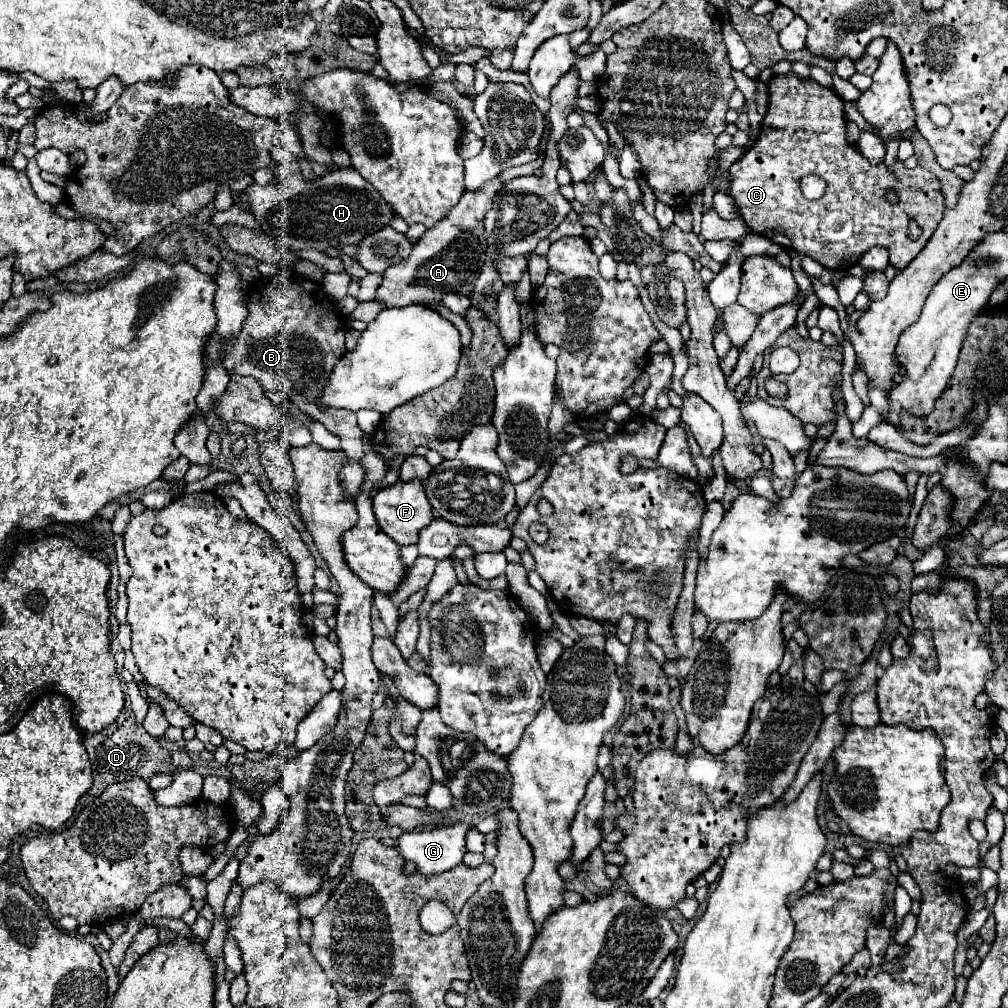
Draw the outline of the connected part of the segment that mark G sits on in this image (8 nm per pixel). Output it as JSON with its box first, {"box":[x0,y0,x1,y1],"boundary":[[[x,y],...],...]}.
{"box":[395,822,469,876],"boundary":[[[455,822],[455,824],[449,824],[449,826],[423,830],[423,832],[403,832],[401,838],[395,840],[395,846],[399,848],[405,862],[413,862],[417,866],[419,874],[433,876],[433,874],[441,874],[441,872],[447,872],[447,870],[455,868],[463,860],[463,856],[467,852],[465,850],[467,830],[469,830],[469,824]]]}

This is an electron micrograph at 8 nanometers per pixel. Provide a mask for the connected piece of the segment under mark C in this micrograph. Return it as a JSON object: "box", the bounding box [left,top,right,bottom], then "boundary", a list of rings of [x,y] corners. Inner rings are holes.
{"box":[729,72,945,270],"boundary":[[[787,72],[775,74],[767,84],[767,92],[769,106],[761,122],[759,138],[755,140],[751,150],[729,168],[729,196],[733,196],[739,218],[745,222],[745,226],[787,250],[795,250],[803,256],[819,260],[829,270],[851,268],[863,256],[863,252],[873,246],[887,248],[891,266],[903,270],[929,242],[931,234],[943,218],[945,206],[939,180],[921,166],[913,170],[905,168],[903,160],[899,158],[895,160],[893,168],[889,168],[885,162],[877,166],[869,164],[861,150],[847,142],[847,118],[843,112],[843,98],[833,88],[825,88],[813,78],[803,80],[795,72]],[[807,174],[817,174],[827,182],[827,192],[823,198],[813,202],[803,198],[799,178]],[[887,188],[897,190],[899,204],[889,204],[885,200]],[[909,220],[915,220],[923,228],[923,234],[917,242],[911,242],[907,238]]]}

